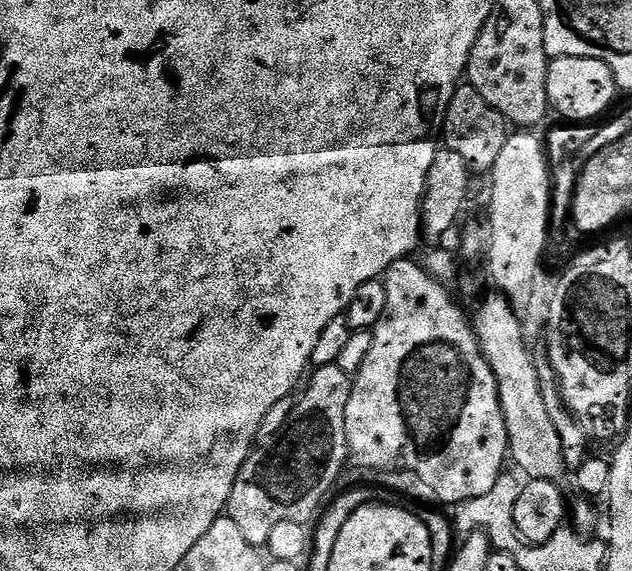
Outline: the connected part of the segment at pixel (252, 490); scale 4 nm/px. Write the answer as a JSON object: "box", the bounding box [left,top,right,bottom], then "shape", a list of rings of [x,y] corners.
{"box":[227,365,353,549],"shape":[[[336,365],[318,367],[312,373],[313,376],[308,376],[309,388],[302,393],[301,400],[298,398],[294,402],[293,412],[287,417],[283,429],[279,429],[279,433],[270,443],[257,447],[249,454],[248,461],[243,465],[231,489],[227,517],[235,521],[235,525],[239,525],[239,533],[243,533],[246,543],[254,549],[264,548],[268,544],[271,529],[275,529],[275,525],[308,524],[308,519],[312,520],[322,510],[323,504],[330,498],[329,490],[336,485],[345,463],[347,467],[350,462],[345,410],[351,397],[353,379]]]}

